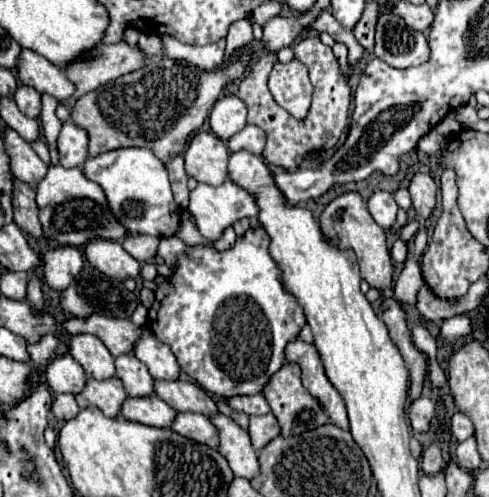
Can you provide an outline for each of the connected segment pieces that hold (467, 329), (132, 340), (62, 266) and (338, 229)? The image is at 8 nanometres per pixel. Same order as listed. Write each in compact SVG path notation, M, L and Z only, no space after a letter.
M453 315L449 319L443 319L441 323L441 337L445 343L455 343L461 337L467 337L473 333L473 321L467 315Z
M91 315L87 317L87 321L79 321L71 317L69 321L65 321L63 327L71 335L77 335L77 333L97 335L113 357L133 353L133 347L139 341L143 331L143 327L135 325L131 319L115 319L115 317L103 317L103 315Z
M57 247L43 255L43 273L51 289L63 291L83 267L83 255L75 247Z
M349 191L349 193L335 197L325 207L325 211L321 213L319 223L321 223L325 237L329 237L341 249L351 247L357 253L357 261L359 261L359 267L361 267L361 279L365 279L371 287L375 287L379 291L383 291L391 285L393 265L391 265L387 241L385 241L385 231L373 221L371 213L367 211L367 203L361 199L361 195L357 191Z

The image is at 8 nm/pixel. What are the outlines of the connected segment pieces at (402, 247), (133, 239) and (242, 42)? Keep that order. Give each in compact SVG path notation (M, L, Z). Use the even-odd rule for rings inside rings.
M397 239L395 245L391 247L391 255L393 255L393 259L397 263L405 263L405 259L407 259L407 243L401 241L401 239Z
M129 235L121 241L123 249L127 249L127 253L131 253L131 257L135 257L137 261L145 263L145 261L153 261L153 257L157 255L157 245L159 245L159 237L151 237L151 235Z
M239 19L235 21L235 25L231 25L229 33L227 33L227 55L231 55L235 49L245 47L253 41L253 31L247 19Z

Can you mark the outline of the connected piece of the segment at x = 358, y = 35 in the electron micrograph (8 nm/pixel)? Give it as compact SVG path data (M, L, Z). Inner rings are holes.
M369 3L359 25L355 25L353 35L359 41L359 45L363 49L371 49L373 47L373 33L375 33L375 21L377 21L377 13L379 13L379 5L377 3Z

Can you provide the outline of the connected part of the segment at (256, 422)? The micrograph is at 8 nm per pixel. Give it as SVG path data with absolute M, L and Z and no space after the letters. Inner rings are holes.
M273 413L267 415L253 415L251 423L249 423L249 435L251 435L251 443L253 449L259 453L271 439L275 439L281 433L281 427L275 419Z

